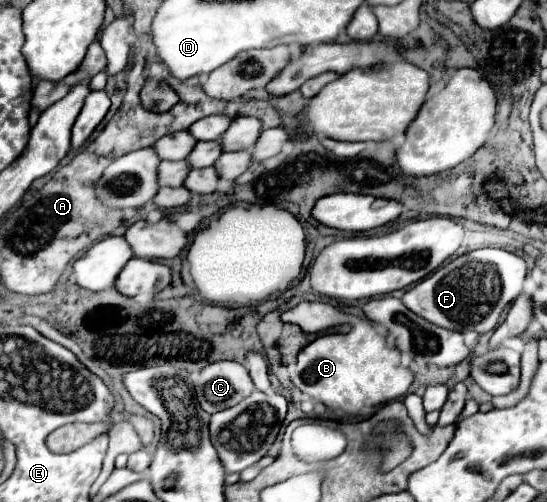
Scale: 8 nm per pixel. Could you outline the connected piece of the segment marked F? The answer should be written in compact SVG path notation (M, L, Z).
M478 248L454 258L420 280L402 296L402 302L414 314L442 328L458 332L476 330L482 334L496 328L500 312L522 292L524 276L526 262L522 256L504 248Z

